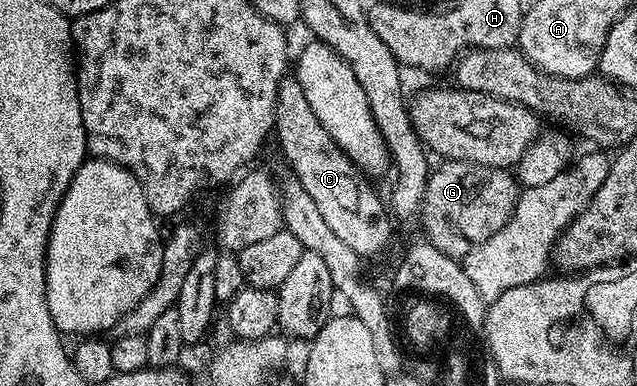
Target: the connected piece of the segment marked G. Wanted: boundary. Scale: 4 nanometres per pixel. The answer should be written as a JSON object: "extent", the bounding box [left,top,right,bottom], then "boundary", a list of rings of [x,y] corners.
{"extent":[419,159,519,258],"boundary":[[[448,159],[440,162],[441,166],[434,168],[430,172],[427,183],[425,184],[425,194],[421,200],[421,212],[419,222],[424,240],[430,245],[439,247],[443,255],[464,258],[473,246],[491,239],[499,227],[503,227],[511,219],[511,215],[517,206],[519,196],[519,182],[509,169],[496,169],[483,163],[474,161],[451,161]]]}

